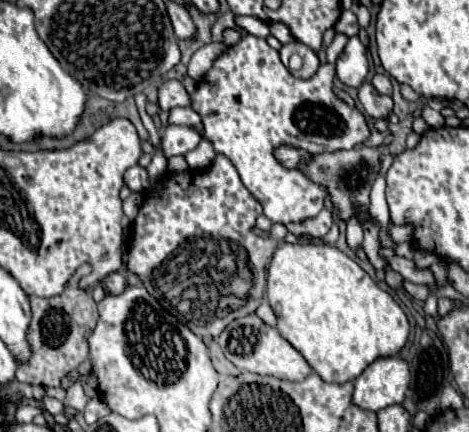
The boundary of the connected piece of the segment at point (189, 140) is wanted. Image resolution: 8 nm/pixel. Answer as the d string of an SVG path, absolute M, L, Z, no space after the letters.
M168 126L162 136L162 152L166 158L184 156L200 144L200 134L190 126Z

